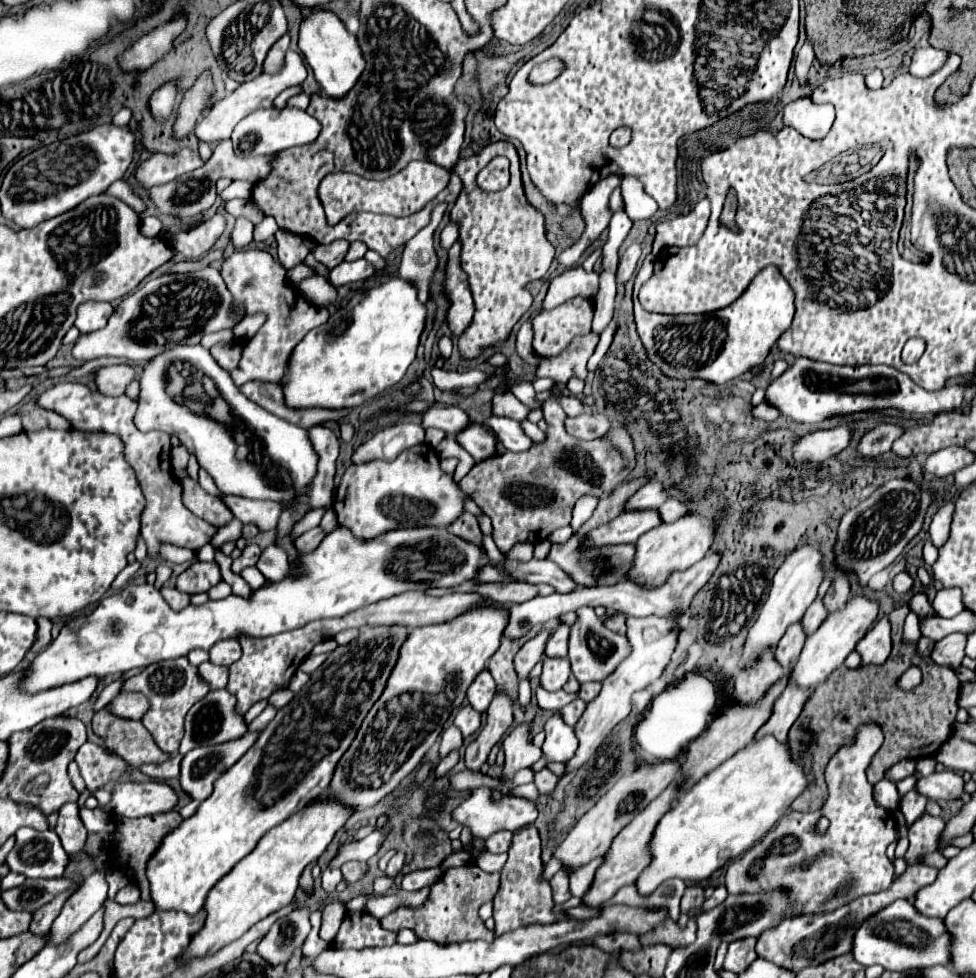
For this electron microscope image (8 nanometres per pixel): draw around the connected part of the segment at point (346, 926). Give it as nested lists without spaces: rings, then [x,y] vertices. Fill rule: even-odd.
[[[346,912],[344,922],[334,938],[338,948],[366,948],[396,944],[396,932],[382,930],[380,922],[368,912]]]

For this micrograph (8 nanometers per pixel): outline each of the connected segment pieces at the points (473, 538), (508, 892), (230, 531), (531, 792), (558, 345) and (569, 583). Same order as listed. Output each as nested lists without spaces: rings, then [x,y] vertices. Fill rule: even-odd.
[[[464,512],[454,524],[450,524],[450,534],[456,534],[458,538],[464,538],[466,542],[474,542],[476,546],[482,546],[482,530],[478,526],[476,516]]]
[[[530,824],[524,826],[522,830],[516,830],[512,836],[512,844],[508,848],[508,862],[502,868],[502,880],[500,880],[500,890],[494,898],[494,920],[496,920],[496,934],[514,930],[518,926],[534,924],[534,922],[556,922],[552,916],[552,906],[562,904],[570,898],[568,890],[568,876],[566,870],[560,870],[550,884],[540,882],[542,874],[542,860],[540,860],[540,836],[538,830]],[[552,886],[552,890],[550,890]]]
[[[234,518],[234,520],[228,522],[226,526],[218,528],[218,532],[216,532],[214,538],[212,538],[212,546],[214,546],[214,548],[220,548],[220,546],[226,544],[226,542],[236,542],[238,538],[242,538],[242,526],[244,526],[244,524]]]
[[[524,784],[524,786],[516,786],[514,792],[510,792],[508,796],[516,796],[516,798],[526,798],[526,800],[536,800],[538,798],[538,788],[534,784]]]
[[[572,298],[562,305],[540,312],[532,320],[532,347],[538,356],[558,356],[576,336],[588,334],[594,300]]]
[[[532,558],[530,562],[516,562],[516,560],[506,560],[506,568],[512,572],[514,578],[526,580],[530,584],[550,584],[556,588],[556,592],[570,592],[574,590],[574,580],[560,568],[554,566],[550,560],[538,560]]]

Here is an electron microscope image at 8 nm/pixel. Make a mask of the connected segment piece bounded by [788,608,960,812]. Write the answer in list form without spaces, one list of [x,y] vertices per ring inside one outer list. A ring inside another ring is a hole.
[[[898,608],[898,626],[892,626],[892,652],[890,658],[882,666],[858,666],[848,668],[840,666],[830,674],[826,682],[822,682],[806,700],[806,706],[794,726],[788,734],[788,750],[790,758],[804,766],[806,774],[806,790],[792,802],[792,810],[798,812],[810,812],[818,810],[826,798],[826,782],[824,782],[824,768],[826,760],[842,746],[842,736],[850,736],[856,728],[856,724],[862,724],[868,720],[868,714],[882,714],[882,730],[884,730],[884,744],[874,754],[870,766],[868,766],[868,782],[876,784],[884,778],[884,772],[904,760],[904,758],[922,758],[922,756],[934,756],[938,748],[948,740],[950,736],[950,724],[956,718],[958,706],[958,690],[960,680],[956,678],[952,668],[938,666],[930,658],[924,658],[924,670],[922,670],[922,684],[916,686],[910,692],[902,692],[896,688],[896,680],[900,674],[910,668],[912,664],[920,664],[922,658],[916,654],[916,646],[906,644],[902,640],[902,628],[904,618],[910,610]]]

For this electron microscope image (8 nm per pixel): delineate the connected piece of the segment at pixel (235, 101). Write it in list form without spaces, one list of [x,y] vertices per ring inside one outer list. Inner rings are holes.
[[[288,50],[286,54],[286,64],[280,72],[276,74],[266,74],[262,72],[258,78],[250,80],[250,82],[244,82],[240,84],[232,94],[228,94],[226,98],[214,102],[214,106],[210,106],[210,110],[206,112],[206,116],[198,122],[194,134],[200,142],[206,142],[206,144],[214,144],[214,142],[222,142],[222,140],[228,140],[234,126],[246,116],[246,114],[252,114],[254,110],[258,108],[270,108],[274,98],[288,86],[296,86],[296,84],[302,84],[306,78],[306,68],[304,68],[304,62],[300,60],[300,54],[294,52],[294,50]]]

